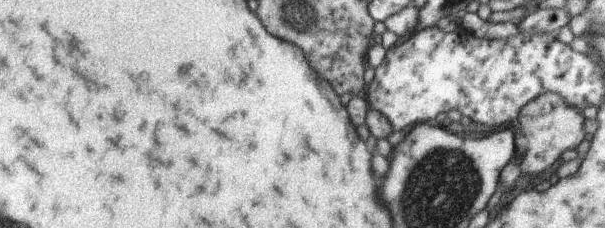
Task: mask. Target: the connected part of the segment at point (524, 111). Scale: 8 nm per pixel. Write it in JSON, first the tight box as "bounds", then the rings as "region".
{"bounds":[513,93,585,175],"region":[[[541,93],[535,99],[528,101],[520,110],[513,128],[524,132],[529,140],[527,149],[518,163],[521,172],[537,175],[543,169],[547,169],[563,151],[573,149],[581,143],[583,131],[585,131],[581,129],[583,117],[577,111],[577,107],[571,107],[565,103],[567,101],[563,101],[557,93]]]}

